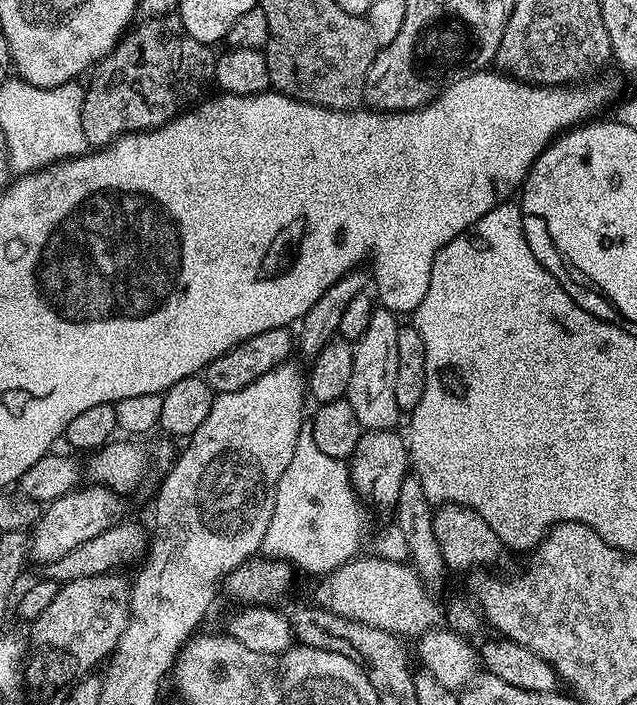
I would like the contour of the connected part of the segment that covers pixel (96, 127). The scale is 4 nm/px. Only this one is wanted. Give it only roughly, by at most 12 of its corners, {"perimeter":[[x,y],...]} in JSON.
{"perimeter":[[179,15],[95,65],[89,149],[161,128],[213,83],[217,53]]}

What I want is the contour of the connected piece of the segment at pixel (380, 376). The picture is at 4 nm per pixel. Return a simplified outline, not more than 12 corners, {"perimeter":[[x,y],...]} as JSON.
{"perimeter":[[373,307],[347,399],[361,429],[402,419],[397,313]]}

